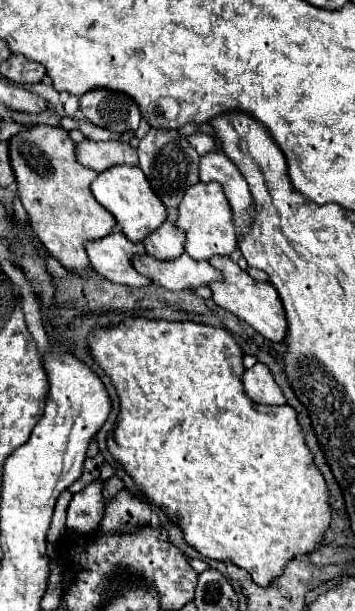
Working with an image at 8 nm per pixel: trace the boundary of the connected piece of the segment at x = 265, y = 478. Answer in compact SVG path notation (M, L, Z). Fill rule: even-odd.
M130 317L124 319L118 325L112 327L96 327L88 335L88 351L92 359L104 369L104 373L110 377L112 385L116 387L118 399L120 399L120 413L118 413L118 423L112 433L114 439L106 439L110 455L118 461L118 465L132 477L136 487L146 495L146 501L164 509L168 519L174 521L182 533L184 541L194 547L200 555L224 563L234 563L242 569L246 569L254 583L266 587L274 577L278 577L284 569L284 565L294 557L294 555L304 555L312 551L318 541L322 539L324 531L328 529L330 523L330 505L328 505L328 491L322 475L318 473L312 453L308 451L302 435L302 427L298 425L296 411L290 405L280 405L280 407L268 407L268 405L256 405L250 401L242 389L240 377L244 373L242 365L242 349L236 345L232 335L222 329L222 327L212 327L204 323L194 323L194 321L150 321L146 317Z

